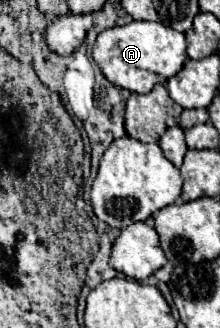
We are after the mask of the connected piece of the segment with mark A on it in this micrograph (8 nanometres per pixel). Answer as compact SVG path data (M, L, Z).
M130 22L126 26L114 26L98 34L94 44L94 62L100 66L102 74L118 88L126 88L130 92L146 94L154 88L154 84L166 84L184 62L186 56L186 38L182 32L168 28L160 22Z

